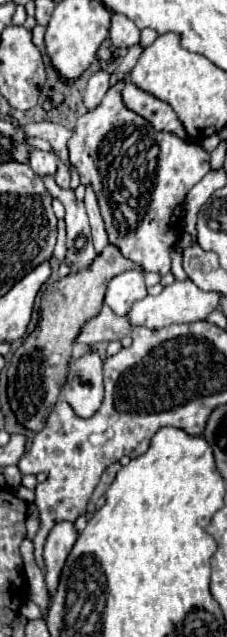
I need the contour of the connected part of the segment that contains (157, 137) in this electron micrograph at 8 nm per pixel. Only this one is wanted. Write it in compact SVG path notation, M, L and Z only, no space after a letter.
M128 75L108 89L106 97L94 111L88 111L76 121L74 135L68 141L70 163L78 169L80 181L94 187L110 241L126 259L142 265L144 271L166 275L170 271L170 247L180 239L182 233L182 201L186 199L188 191L210 171L210 155L196 143L188 143L174 133L154 131L146 119L134 115L134 111L130 111L120 97L126 81Z

